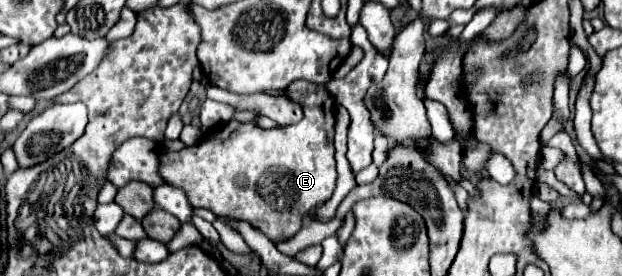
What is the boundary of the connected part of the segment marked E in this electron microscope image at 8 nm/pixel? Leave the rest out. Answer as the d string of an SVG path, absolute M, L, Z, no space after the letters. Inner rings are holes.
M296 81L288 87L288 97L292 97L296 103L302 105L304 109L304 117L302 121L294 123L294 125L288 125L288 127L276 127L276 129L260 129L260 131L254 131L254 124L240 123L240 121L228 121L224 123L220 128L217 127L214 131L206 133L194 147L190 149L182 149L182 151L176 152L163 152L162 153L162 177L168 179L168 183L176 185L176 187L182 187L190 201L196 205L196 207L204 207L208 211L212 211L214 215L232 215L236 219L242 219L242 221L248 221L252 227L256 227L258 231L262 231L264 235L268 235L272 241L286 241L286 239L292 239L300 227L302 227L302 221L304 217L320 203L328 201L334 193L334 187L336 187L336 163L334 163L334 141L332 141L332 135L330 131L334 131L334 99L330 97L330 93L324 89L324 85L314 85L314 83L308 83L308 81ZM221 132L226 132L224 139L221 139Z

